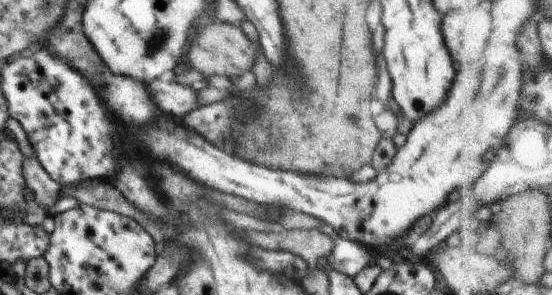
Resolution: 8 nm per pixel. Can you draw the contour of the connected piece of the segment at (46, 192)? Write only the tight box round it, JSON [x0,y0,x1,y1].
[24,152,63,210]

